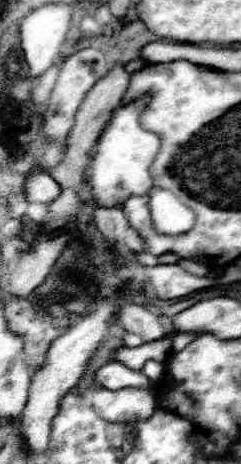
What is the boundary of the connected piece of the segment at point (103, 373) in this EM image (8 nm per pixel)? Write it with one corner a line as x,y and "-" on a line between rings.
109,362
95,372
93,386
101,386
107,390
119,390
119,388
127,388
127,386
149,388
151,384
143,372
131,370
131,368
123,366
121,362

